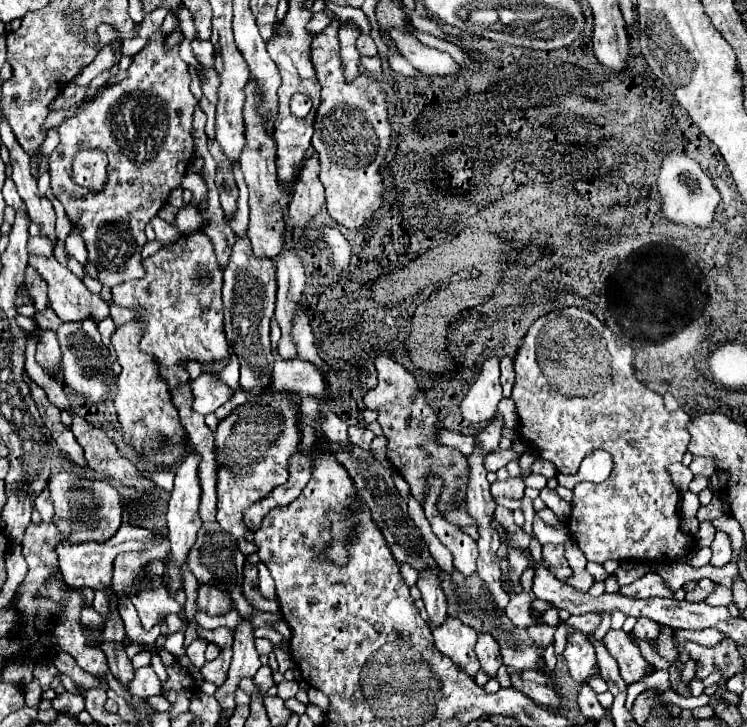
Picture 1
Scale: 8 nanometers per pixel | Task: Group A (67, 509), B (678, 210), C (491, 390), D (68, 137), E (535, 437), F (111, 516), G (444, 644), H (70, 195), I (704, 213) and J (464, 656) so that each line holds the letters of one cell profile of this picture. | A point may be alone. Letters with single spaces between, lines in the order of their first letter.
A F
B I
C
D H
E
G J

